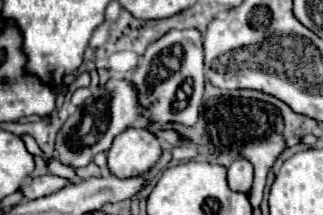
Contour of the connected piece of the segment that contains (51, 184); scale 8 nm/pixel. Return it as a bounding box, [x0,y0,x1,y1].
[19,175,69,199]

